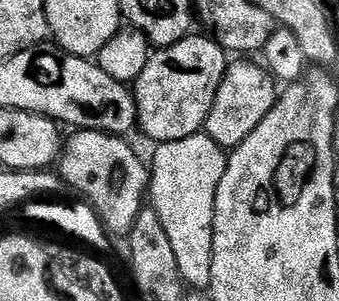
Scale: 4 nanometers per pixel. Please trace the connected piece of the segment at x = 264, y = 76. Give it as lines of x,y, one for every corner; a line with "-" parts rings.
237,60
234,66
232,63
219,84
215,104
205,121
204,133
223,148
232,148
247,140
247,136
259,128
267,112
271,112
278,100
279,90
273,84
275,85
275,78
264,65
256,66
253,60

